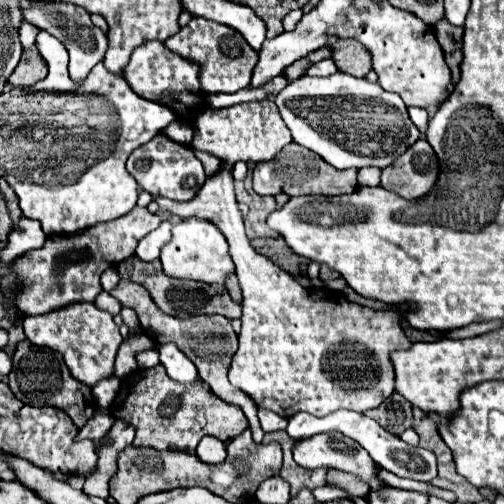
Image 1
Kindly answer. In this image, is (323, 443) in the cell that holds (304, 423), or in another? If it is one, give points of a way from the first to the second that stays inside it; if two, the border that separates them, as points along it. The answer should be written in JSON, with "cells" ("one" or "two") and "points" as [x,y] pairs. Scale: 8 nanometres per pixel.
{"cells":"two","points":[[295,441],[317,436],[324,432],[339,432],[359,442],[360,446],[368,451],[371,459],[380,468]]}

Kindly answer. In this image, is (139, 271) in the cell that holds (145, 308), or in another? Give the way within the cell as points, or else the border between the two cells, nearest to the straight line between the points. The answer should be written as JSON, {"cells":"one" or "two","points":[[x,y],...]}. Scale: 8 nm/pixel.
{"cells":"two","points":[[121,279],[133,280],[144,286],[150,293],[154,304],[157,304],[162,312],[174,318],[186,319],[190,318],[190,316],[196,316]]}

